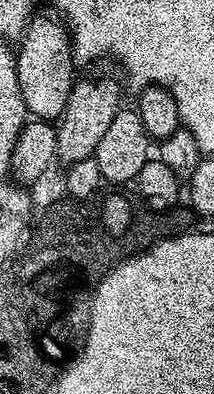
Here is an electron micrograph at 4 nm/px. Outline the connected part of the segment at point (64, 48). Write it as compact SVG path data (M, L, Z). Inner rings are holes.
M33 17L19 41L16 54L16 71L18 72L18 88L22 100L26 104L29 115L33 119L55 123L64 114L66 100L70 100L72 83L72 39L70 31L59 17Z

